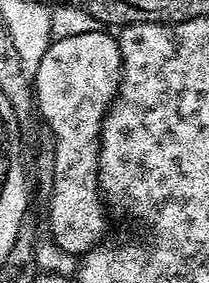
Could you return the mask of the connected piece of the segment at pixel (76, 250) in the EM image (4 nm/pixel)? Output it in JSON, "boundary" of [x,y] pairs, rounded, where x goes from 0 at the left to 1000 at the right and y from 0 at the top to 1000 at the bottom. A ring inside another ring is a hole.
{"boundary":[[[502,102],[249,141],[148,279],[172,389],[254,473],[254,678],[225,710],[230,827],[268,873],[373,908],[507,841],[512,735],[483,700],[464,597],[483,445],[579,297],[579,177],[560,145],[565,127]]]}

